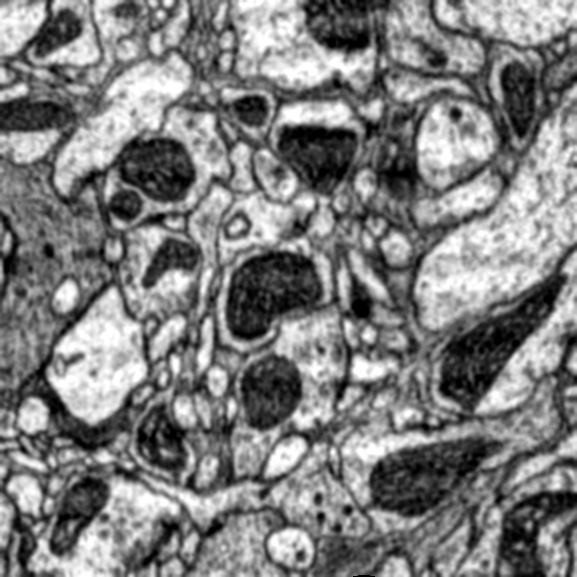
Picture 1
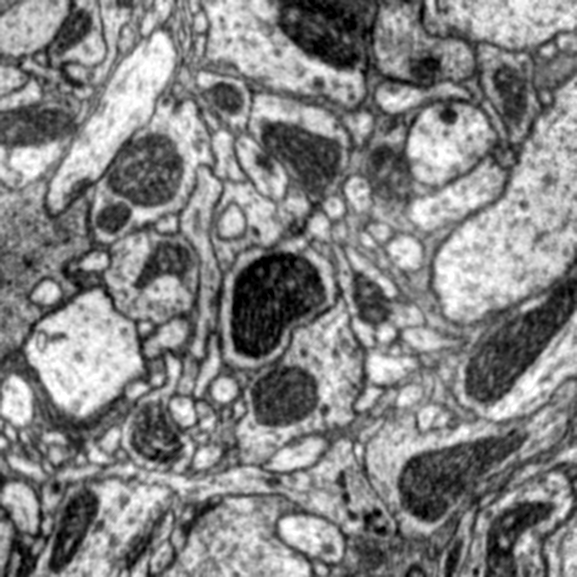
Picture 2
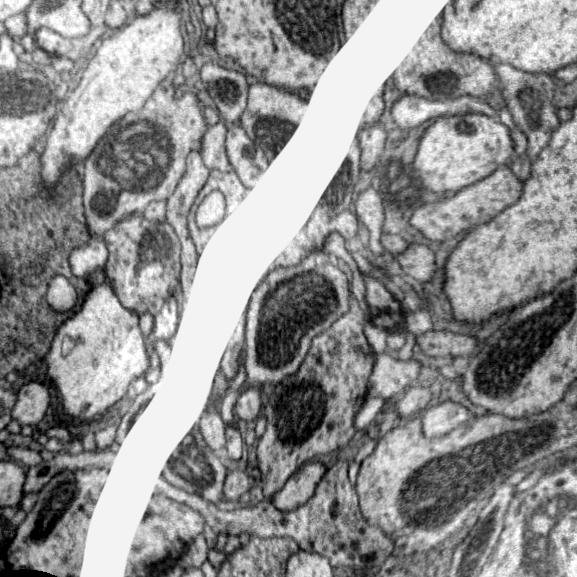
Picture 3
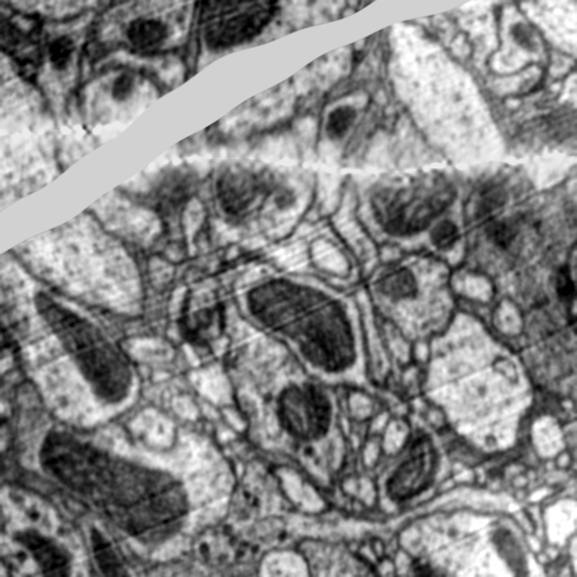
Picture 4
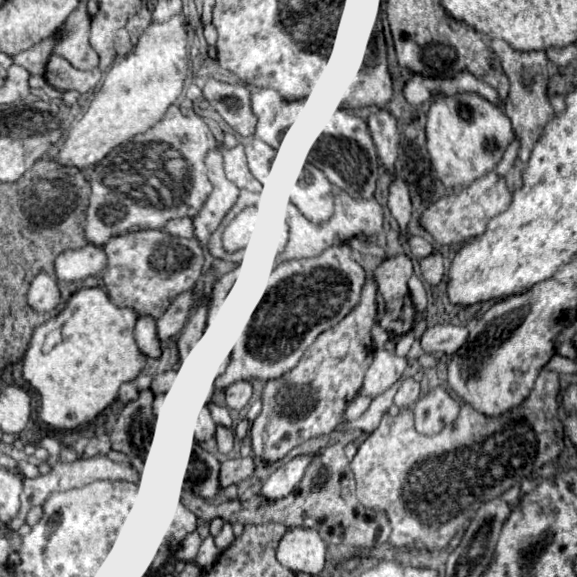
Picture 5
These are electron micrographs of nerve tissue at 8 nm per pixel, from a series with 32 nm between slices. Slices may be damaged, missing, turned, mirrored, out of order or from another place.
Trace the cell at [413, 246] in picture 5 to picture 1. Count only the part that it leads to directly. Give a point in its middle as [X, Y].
[378, 226]

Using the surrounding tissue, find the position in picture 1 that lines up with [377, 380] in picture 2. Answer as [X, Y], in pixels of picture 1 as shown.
[355, 382]

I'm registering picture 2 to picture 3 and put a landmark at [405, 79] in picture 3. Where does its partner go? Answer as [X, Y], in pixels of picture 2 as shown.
[388, 66]

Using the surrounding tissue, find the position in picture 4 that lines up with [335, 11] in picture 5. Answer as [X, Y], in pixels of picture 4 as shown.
[216, 3]

